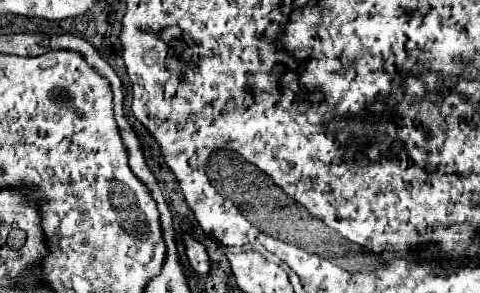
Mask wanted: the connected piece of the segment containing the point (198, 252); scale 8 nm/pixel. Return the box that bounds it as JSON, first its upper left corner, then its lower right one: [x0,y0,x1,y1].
[182,235,210,275]

